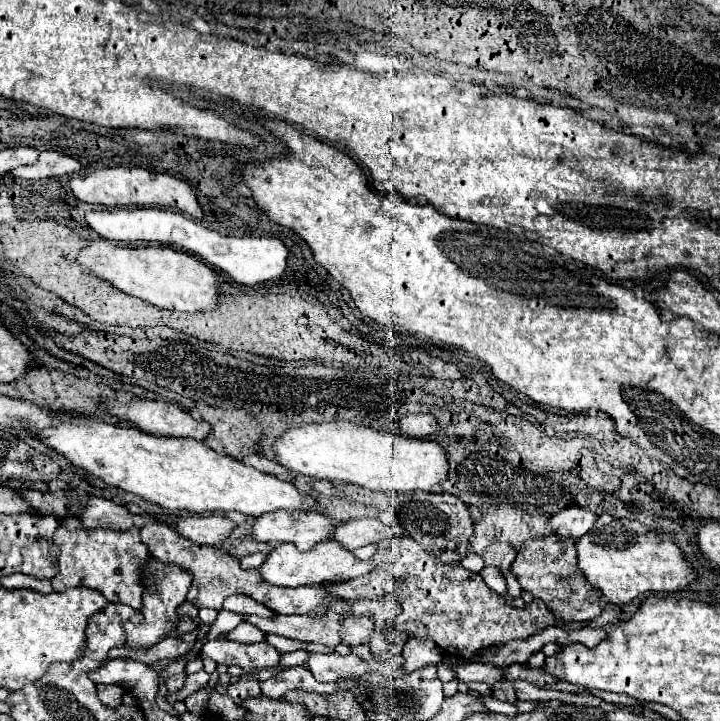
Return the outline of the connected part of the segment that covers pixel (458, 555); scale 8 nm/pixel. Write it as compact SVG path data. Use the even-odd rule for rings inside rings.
M431 492L397 494L395 510L403 530L421 546L425 546L429 554L433 554L441 562L461 562L465 558L469 536L473 534L473 520L469 514L469 506L457 496Z

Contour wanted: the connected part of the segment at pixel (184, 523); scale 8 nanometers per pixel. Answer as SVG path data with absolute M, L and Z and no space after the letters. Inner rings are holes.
M207 514L207 516L175 516L175 522L171 524L183 538L195 542L195 544L217 544L223 542L235 524L227 520L221 514Z

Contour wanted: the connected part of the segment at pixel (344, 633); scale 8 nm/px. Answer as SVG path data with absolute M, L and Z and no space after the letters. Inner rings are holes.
M347 614L347 618L341 622L341 640L347 646L361 646L361 644L371 644L371 634L373 634L373 620L367 616L353 616Z

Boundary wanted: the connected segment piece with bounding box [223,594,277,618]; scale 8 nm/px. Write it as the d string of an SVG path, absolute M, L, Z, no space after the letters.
M243 594L225 598L225 602L223 602L223 610L239 612L239 614L257 614L257 616L263 616L263 618L273 618L277 616L273 610L269 610L267 606L255 602L255 600L249 598L249 596L243 596Z

